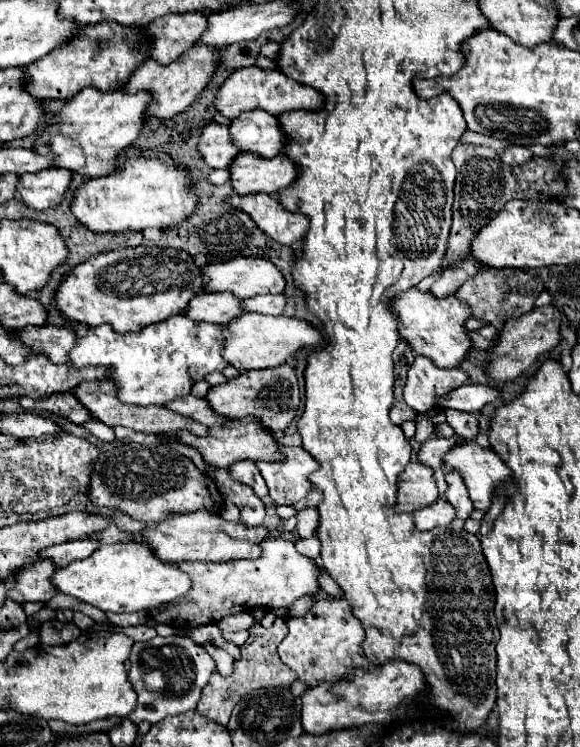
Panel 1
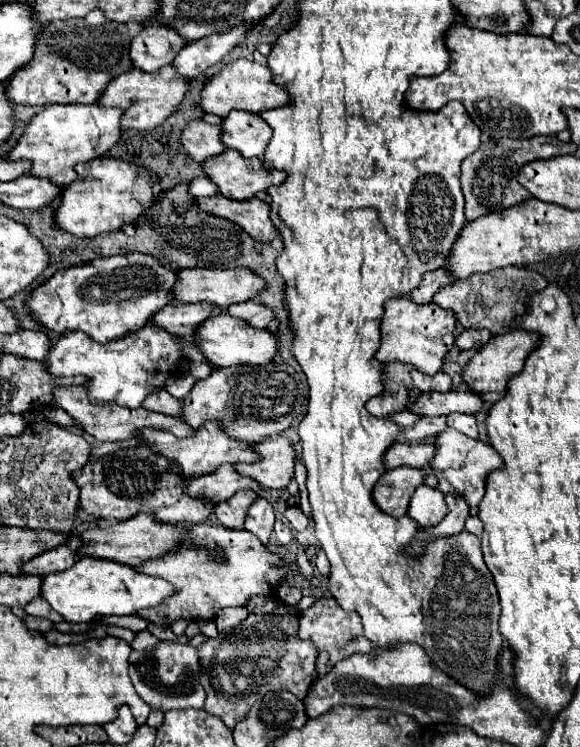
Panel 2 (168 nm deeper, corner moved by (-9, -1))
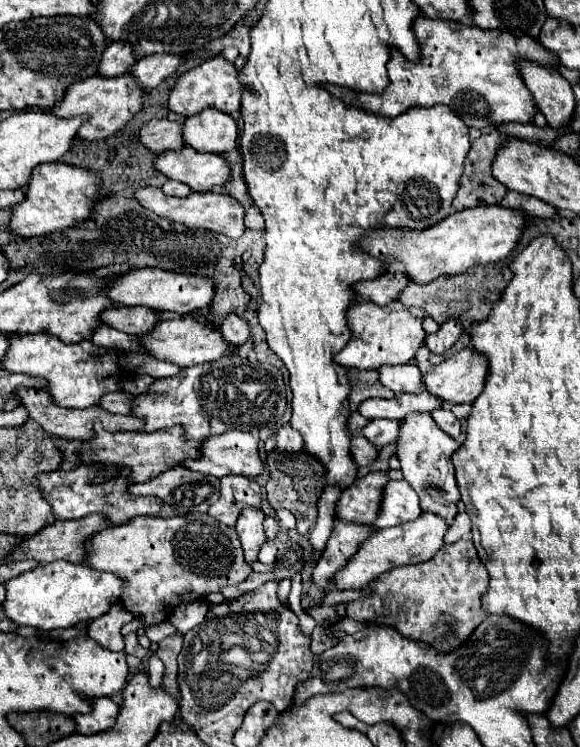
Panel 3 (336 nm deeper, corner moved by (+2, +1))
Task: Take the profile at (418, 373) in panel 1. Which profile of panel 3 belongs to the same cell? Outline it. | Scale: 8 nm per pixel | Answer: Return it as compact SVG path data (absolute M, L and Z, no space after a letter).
M382 365L378 369L378 381L394 393L422 393L422 373L416 365Z

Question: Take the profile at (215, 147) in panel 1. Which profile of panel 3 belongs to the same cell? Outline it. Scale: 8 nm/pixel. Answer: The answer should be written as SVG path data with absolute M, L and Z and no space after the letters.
M152 119L144 123L144 127L138 131L138 139L146 149L152 149L154 153L180 149L184 145L180 137L180 123L168 119Z

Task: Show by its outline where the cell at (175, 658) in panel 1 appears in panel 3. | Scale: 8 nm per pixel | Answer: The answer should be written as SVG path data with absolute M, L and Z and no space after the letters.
M114 603L102 617L94 619L88 625L88 637L110 651L122 651L124 649L124 637L122 637L120 629L133 619L132 613L126 611L120 603Z

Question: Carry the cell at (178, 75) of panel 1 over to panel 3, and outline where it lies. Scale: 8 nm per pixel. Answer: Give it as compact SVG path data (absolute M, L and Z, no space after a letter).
M120 75L120 77L88 77L82 81L76 81L74 85L70 85L64 91L64 97L60 101L56 101L56 105L52 107L52 115L56 117L76 117L76 115L88 115L88 121L82 123L82 127L78 129L76 137L84 139L84 141L98 141L98 139L106 139L110 135L114 135L118 129L122 129L142 107L142 99L144 99L144 91L136 85L136 81L132 81L132 75Z

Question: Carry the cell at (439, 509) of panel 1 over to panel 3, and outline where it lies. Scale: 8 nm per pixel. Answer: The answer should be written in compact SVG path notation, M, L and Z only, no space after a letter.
M388 481L382 489L380 511L374 521L376 527L392 527L404 521L414 521L420 517L420 505L416 501L416 491L408 481Z

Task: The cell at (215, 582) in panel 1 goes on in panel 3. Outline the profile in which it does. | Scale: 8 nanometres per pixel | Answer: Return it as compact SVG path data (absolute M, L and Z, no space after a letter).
M186 513L178 517L134 517L118 527L102 529L86 541L86 565L110 571L124 579L122 605L146 625L162 623L178 603L192 603L224 585L238 585L250 573L242 557L242 545L234 531L208 513Z

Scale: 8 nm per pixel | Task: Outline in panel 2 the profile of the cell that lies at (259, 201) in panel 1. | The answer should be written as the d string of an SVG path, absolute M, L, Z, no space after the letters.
M219 193L219 195L207 197L207 199L199 199L199 205L207 213L215 213L219 217L231 219L233 223L241 225L257 241L271 243L273 239L281 237L269 217L269 205L257 197L247 199L247 201L235 201L235 199L223 197Z

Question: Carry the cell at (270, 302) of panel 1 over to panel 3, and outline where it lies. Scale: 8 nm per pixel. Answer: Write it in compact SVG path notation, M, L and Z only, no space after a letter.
M230 315L230 317L224 319L224 323L220 327L220 333L222 333L224 341L228 345L234 345L234 347L244 345L248 341L248 337L250 337L248 323L240 321L240 317L236 317L236 315Z

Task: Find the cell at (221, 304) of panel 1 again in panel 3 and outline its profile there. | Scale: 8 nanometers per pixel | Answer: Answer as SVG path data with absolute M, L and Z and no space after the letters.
M110 307L100 313L100 323L114 327L118 331L140 335L152 329L160 319L154 309L128 309L128 307Z

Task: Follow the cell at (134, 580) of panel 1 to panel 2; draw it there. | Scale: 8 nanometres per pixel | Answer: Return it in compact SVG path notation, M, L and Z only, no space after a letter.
M79 557L77 563L71 569L43 577L41 595L49 601L49 605L57 613L61 613L65 617L65 621L85 623L85 621L95 619L97 613L101 613L101 615L133 615L133 613L137 613L141 609L157 607L165 599L175 595L175 587L171 583L159 579L159 577L143 575L141 571L137 571L137 569L133 569L129 565L123 565L123 563L115 563L115 561L109 561L109 559L95 559L95 557Z

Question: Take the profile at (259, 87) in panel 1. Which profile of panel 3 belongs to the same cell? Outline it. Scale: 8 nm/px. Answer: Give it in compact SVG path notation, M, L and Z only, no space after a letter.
M218 55L218 57L208 59L208 61L200 63L198 67L194 67L178 77L174 87L170 89L168 109L178 113L178 115L184 115L184 117L196 115L206 107L214 107L222 113L232 113L232 111L240 109L240 97L242 97L242 93L240 93L238 69L234 67L234 63L230 63Z

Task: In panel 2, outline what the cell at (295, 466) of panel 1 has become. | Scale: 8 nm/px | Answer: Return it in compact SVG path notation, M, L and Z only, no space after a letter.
M289 437L263 439L255 445L255 449L259 449L261 459L255 463L239 463L235 465L235 469L241 475L259 481L263 487L287 489L295 477L293 469L295 469L295 459L299 457L293 441Z

